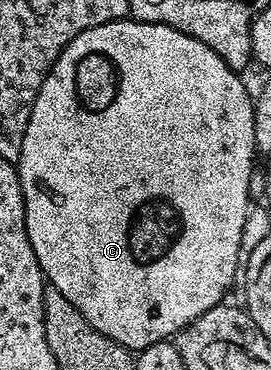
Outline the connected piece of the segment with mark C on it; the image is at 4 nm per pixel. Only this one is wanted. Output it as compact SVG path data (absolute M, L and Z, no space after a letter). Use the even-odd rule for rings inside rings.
M129 17L117 19L104 25L96 25L92 29L84 29L64 48L60 57L52 65L50 72L46 74L44 85L40 85L40 93L36 97L36 105L32 105L32 117L28 117L28 129L24 133L24 149L20 153L18 162L18 176L22 182L22 196L26 206L26 232L28 241L36 253L36 261L40 265L42 274L49 286L60 289L76 309L85 319L100 333L112 337L112 341L119 343L121 347L127 347L130 352L137 353L143 351L148 345L169 340L171 337L183 331L196 317L208 313L208 309L218 306L227 298L226 290L234 283L234 278L240 275L240 256L242 251L242 234L246 231L246 214L250 211L250 174L254 171L254 101L251 92L246 92L246 87L242 84L243 76L239 72L233 71L208 45L204 45L199 39L194 39L190 35L185 35L183 31L177 31L174 27L160 25L159 23L140 23L137 19Z

